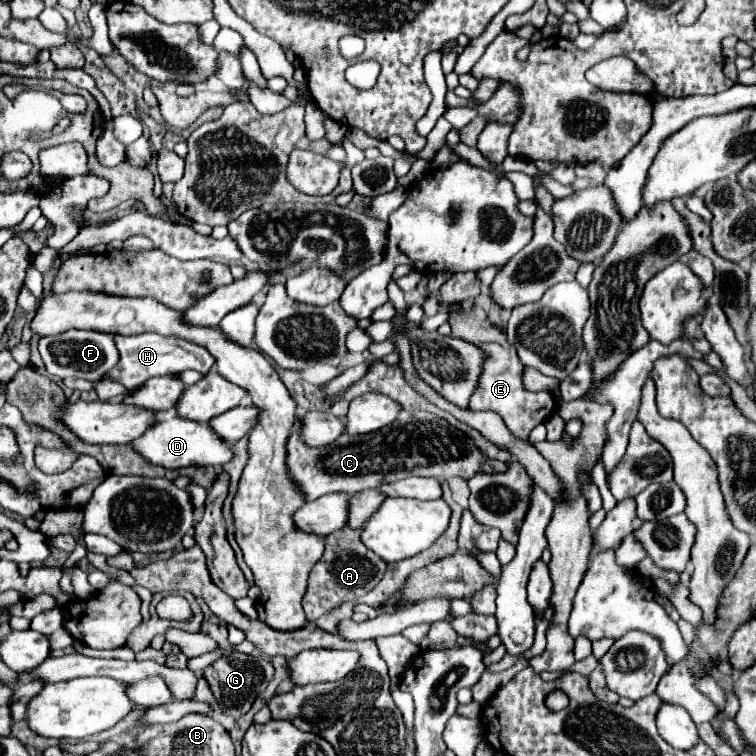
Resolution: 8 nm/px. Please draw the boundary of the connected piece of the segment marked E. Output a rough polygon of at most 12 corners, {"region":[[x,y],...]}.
{"region":[[451,303],[455,337],[483,349],[473,411],[495,411],[517,437],[557,409],[527,391],[505,329],[479,305]]}

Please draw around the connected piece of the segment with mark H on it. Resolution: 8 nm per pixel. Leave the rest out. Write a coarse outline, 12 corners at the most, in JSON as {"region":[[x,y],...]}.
{"region":[[115,335],[121,357],[107,379],[129,393],[147,379],[215,363],[205,347],[163,337]]}

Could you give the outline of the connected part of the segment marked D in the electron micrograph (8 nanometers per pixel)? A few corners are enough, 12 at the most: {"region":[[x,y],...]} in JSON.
{"region":[[169,417],[133,441],[145,461],[169,469],[233,459],[209,425]]}

